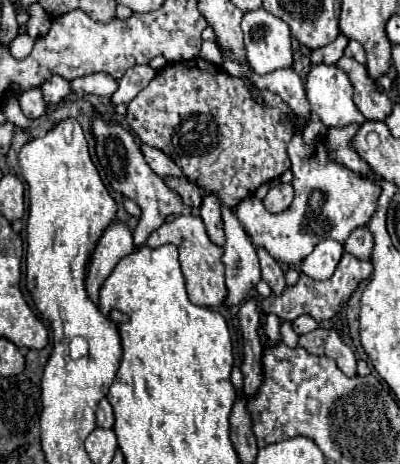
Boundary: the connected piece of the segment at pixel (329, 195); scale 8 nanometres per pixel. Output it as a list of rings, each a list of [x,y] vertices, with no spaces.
[[[301,133],[293,135],[287,153],[295,175],[295,199],[291,207],[283,213],[269,213],[257,197],[247,197],[237,207],[233,207],[233,215],[251,237],[253,247],[263,247],[279,263],[297,265],[313,251],[315,243],[323,239],[335,239],[339,243],[345,243],[347,235],[355,227],[367,225],[367,221],[375,213],[379,185],[331,161],[321,141],[305,145]]]

